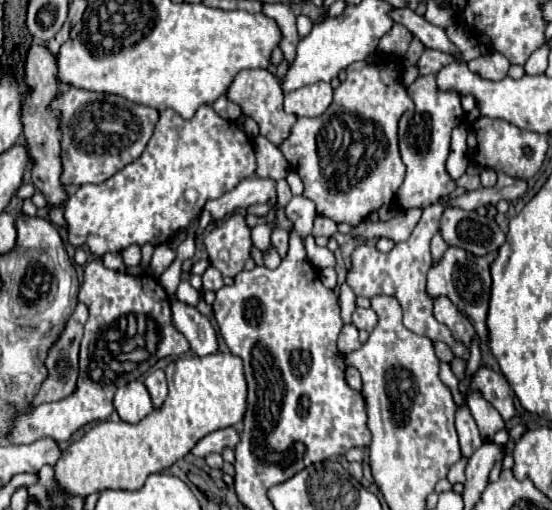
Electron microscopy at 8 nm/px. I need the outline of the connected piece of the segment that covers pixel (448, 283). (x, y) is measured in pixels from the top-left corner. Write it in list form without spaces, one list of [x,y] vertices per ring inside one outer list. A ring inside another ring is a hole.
[[[447,248],[443,258],[435,262],[427,274],[427,292],[435,300],[439,296],[447,296],[459,312],[475,326],[477,336],[481,342],[487,342],[487,308],[489,308],[489,292],[491,292],[491,276],[489,276],[489,264],[495,260],[497,252],[489,252],[489,256],[469,256],[463,248]]]

